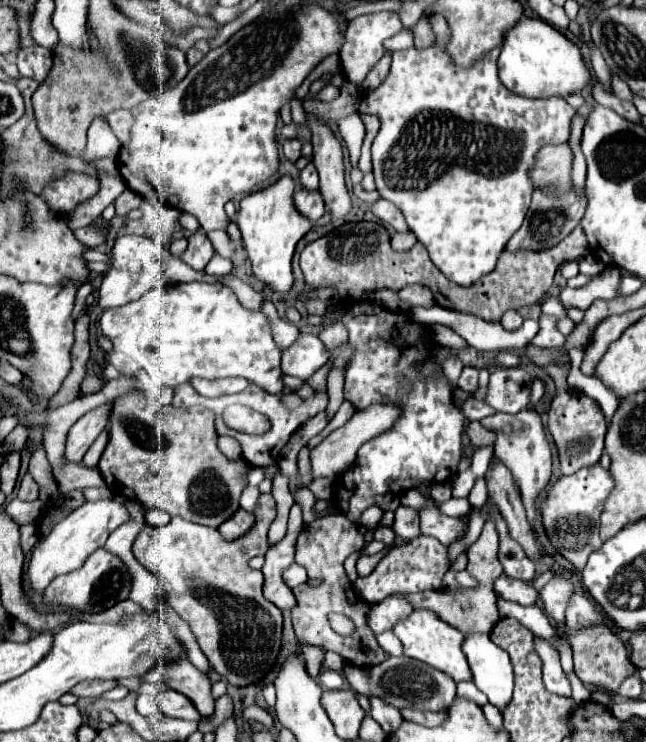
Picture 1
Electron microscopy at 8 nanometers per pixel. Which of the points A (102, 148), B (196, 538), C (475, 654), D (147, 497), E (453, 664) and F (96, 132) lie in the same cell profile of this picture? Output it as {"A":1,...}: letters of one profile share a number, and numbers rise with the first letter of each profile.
{"A":1,"B":2,"C":3,"D":4,"E":5,"F":1}

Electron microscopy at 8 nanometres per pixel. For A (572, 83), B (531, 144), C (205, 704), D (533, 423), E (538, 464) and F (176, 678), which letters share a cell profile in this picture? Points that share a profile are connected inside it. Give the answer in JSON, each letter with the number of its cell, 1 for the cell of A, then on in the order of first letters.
{"A":1,"B":2,"C":3,"D":4,"E":4,"F":3}

